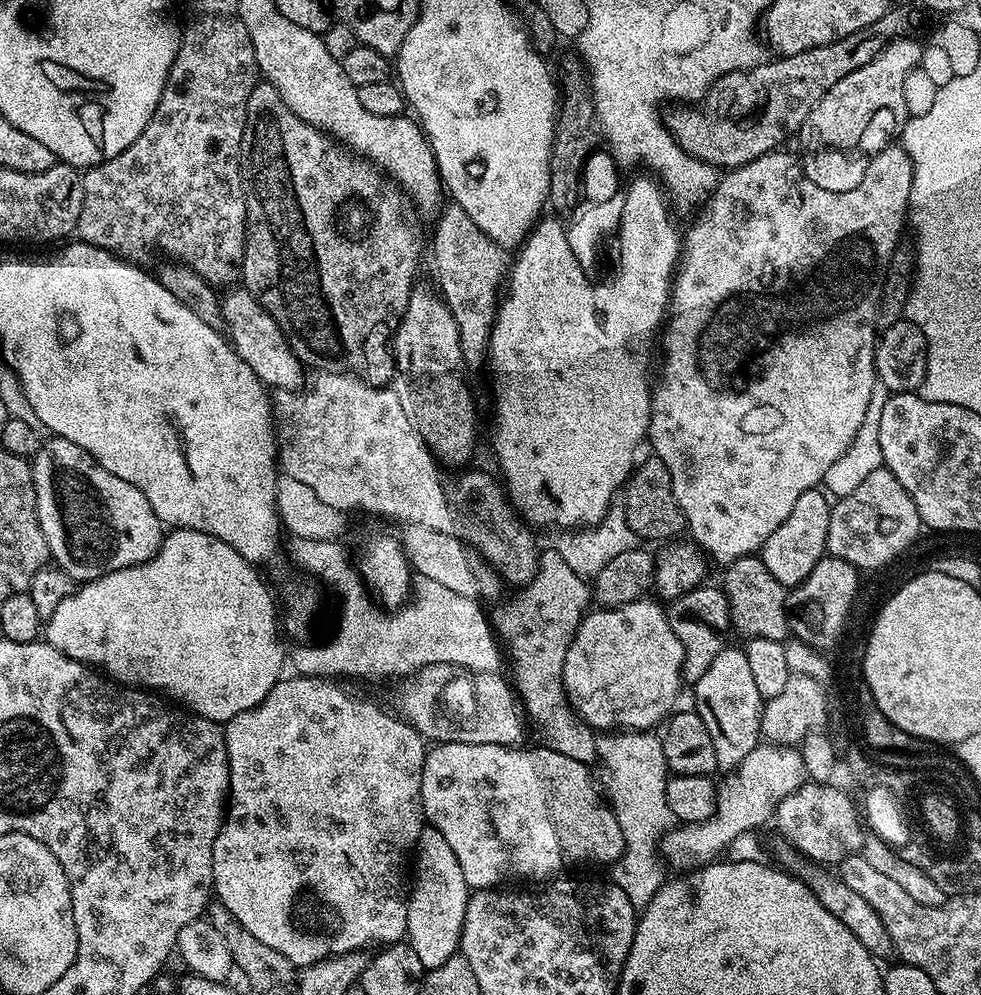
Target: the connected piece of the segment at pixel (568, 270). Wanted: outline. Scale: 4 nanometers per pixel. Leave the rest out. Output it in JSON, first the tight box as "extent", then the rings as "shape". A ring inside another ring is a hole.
{"extent":[487,174,682,530],"shape":[[[643,174],[632,185],[627,185],[625,210],[621,216],[620,227],[614,233],[616,240],[616,265],[612,268],[612,277],[601,284],[591,284],[589,273],[585,272],[567,244],[565,225],[556,220],[541,218],[536,227],[529,232],[524,243],[515,253],[516,261],[511,261],[506,272],[506,287],[500,302],[496,306],[496,321],[492,323],[492,333],[488,339],[487,363],[492,364],[492,388],[496,391],[496,417],[492,420],[492,452],[496,455],[496,464],[504,475],[506,495],[513,508],[517,509],[529,525],[540,528],[558,528],[557,530],[580,530],[585,526],[598,525],[607,515],[611,501],[625,487],[628,478],[637,463],[636,447],[645,443],[648,435],[648,423],[652,413],[652,389],[654,387],[654,364],[652,368],[652,343],[657,343],[658,333],[670,311],[672,299],[672,277],[680,262],[682,247],[681,229],[676,229],[672,216],[668,213],[669,197],[659,179]]]}

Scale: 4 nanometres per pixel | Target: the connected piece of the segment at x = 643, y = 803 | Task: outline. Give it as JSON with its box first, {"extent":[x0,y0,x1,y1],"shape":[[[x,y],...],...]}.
{"extent":[596,730,674,906],"shape":[[[616,730],[596,737],[598,767],[604,771],[602,792],[612,809],[618,826],[622,826],[624,852],[611,865],[611,879],[622,886],[626,898],[637,906],[649,904],[666,875],[660,869],[658,845],[665,832],[673,827],[674,817],[666,802],[668,763],[660,745],[660,736],[648,730]]]}

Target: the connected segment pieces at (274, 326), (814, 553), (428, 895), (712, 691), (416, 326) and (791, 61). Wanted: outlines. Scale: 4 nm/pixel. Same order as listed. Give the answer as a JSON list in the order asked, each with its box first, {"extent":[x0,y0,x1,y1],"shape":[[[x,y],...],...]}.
[{"extent":[219,286,306,392],"shape":[[[236,286],[225,292],[219,301],[224,319],[223,331],[238,358],[242,358],[242,362],[246,362],[246,366],[250,366],[250,370],[254,370],[256,377],[269,389],[281,392],[297,391],[305,383],[306,368],[289,346],[288,333],[283,332],[276,319],[248,293],[247,288]]]},{"extent":[760,487,832,588],"shape":[[[819,487],[806,490],[798,497],[794,510],[790,510],[790,518],[786,518],[786,522],[782,522],[782,526],[778,526],[778,530],[774,530],[774,534],[770,534],[770,538],[766,538],[766,542],[760,547],[760,560],[766,570],[770,570],[770,574],[774,574],[778,582],[782,582],[784,588],[797,588],[826,555],[826,534],[832,507],[829,497]]]},{"extent":[406,827,470,970],"shape":[[[424,827],[414,849],[414,879],[408,898],[406,940],[426,970],[442,966],[442,962],[457,955],[469,895],[470,889],[466,878],[462,878],[462,866],[458,866],[454,850],[450,850],[446,838],[442,838],[438,830]]]},{"extent":[694,646,766,770],"shape":[[[725,646],[707,667],[706,674],[695,682],[694,690],[694,711],[702,718],[702,722],[706,722],[706,731],[714,741],[717,769],[735,770],[742,758],[746,758],[746,754],[750,754],[750,750],[761,743],[760,719],[764,716],[766,703],[758,694],[758,686],[754,683],[744,648]]]},{"extent":[392,283,476,470],"shape":[[[417,283],[412,289],[404,317],[396,328],[392,338],[392,357],[396,359],[394,373],[394,391],[398,394],[398,403],[410,418],[410,426],[418,430],[420,437],[441,465],[452,470],[460,470],[472,456],[476,448],[476,404],[472,401],[472,392],[464,381],[466,365],[462,358],[462,346],[458,334],[458,322],[450,314],[448,304],[435,287]]]},{"extent":[666,6,921,170],"shape":[[[905,6],[905,8],[889,7],[878,22],[870,22],[863,32],[846,34],[838,42],[830,42],[826,46],[818,46],[806,50],[802,54],[793,56],[780,56],[779,58],[765,59],[755,64],[745,72],[727,72],[722,78],[718,78],[710,86],[704,99],[698,106],[680,106],[672,117],[667,117],[666,127],[672,137],[680,144],[683,152],[687,152],[706,163],[711,164],[717,170],[731,170],[741,168],[746,162],[758,158],[767,152],[775,152],[787,136],[795,137],[800,130],[800,124],[806,120],[811,108],[822,99],[832,86],[837,85],[846,74],[859,70],[876,55],[882,54],[884,47],[900,37],[911,37],[914,30],[920,24],[921,9]]]}]

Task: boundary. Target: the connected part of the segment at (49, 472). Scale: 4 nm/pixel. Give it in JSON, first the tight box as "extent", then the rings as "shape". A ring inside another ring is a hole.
{"extent":[30,436,166,582],"shape":[[[61,436],[45,439],[35,456],[31,457],[30,463],[36,495],[36,517],[42,526],[48,555],[55,567],[70,574],[77,582],[87,582],[97,580],[107,572],[138,566],[156,556],[164,543],[166,528],[161,524],[158,514],[154,514],[150,502],[146,502],[146,494],[142,494],[138,486],[130,486],[130,482],[110,474],[110,470],[106,470],[93,456],[86,454],[82,446],[74,446],[74,442]]]}

